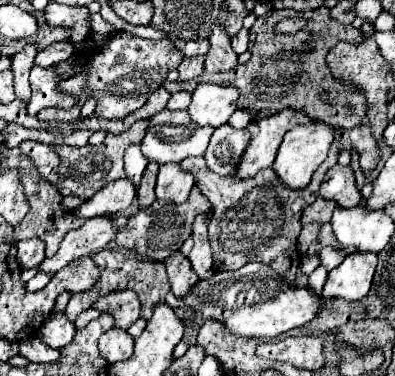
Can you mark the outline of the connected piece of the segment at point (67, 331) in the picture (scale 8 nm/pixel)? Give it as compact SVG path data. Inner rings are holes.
M63 313L51 315L36 333L36 337L41 342L53 349L63 349L72 341L74 335L75 325L71 321L67 321L67 317Z

